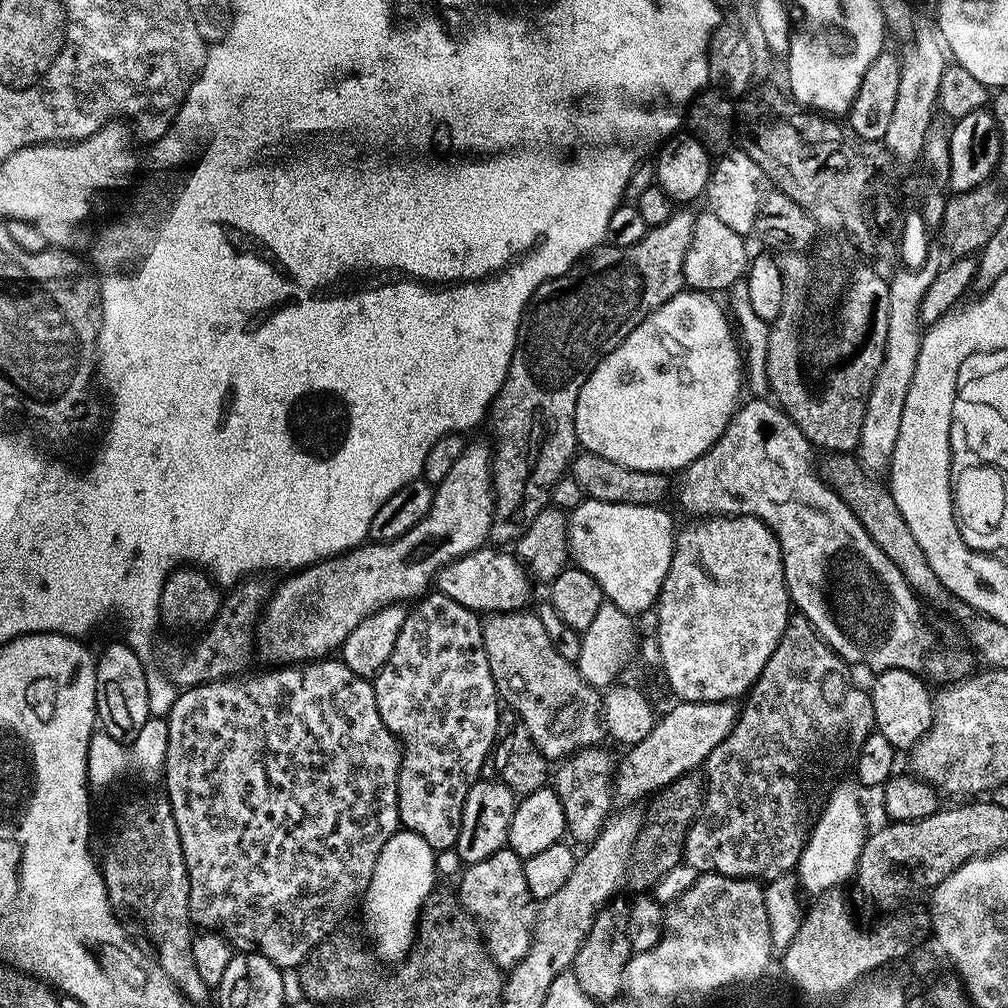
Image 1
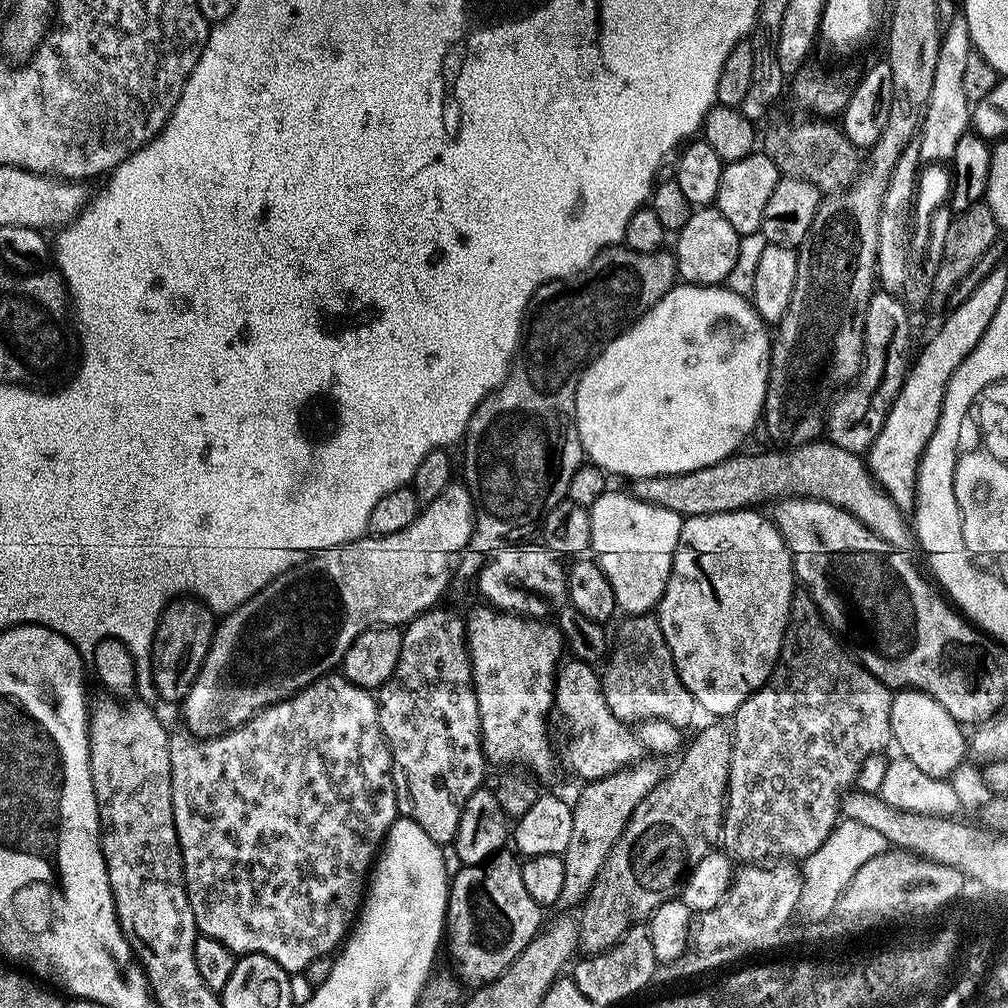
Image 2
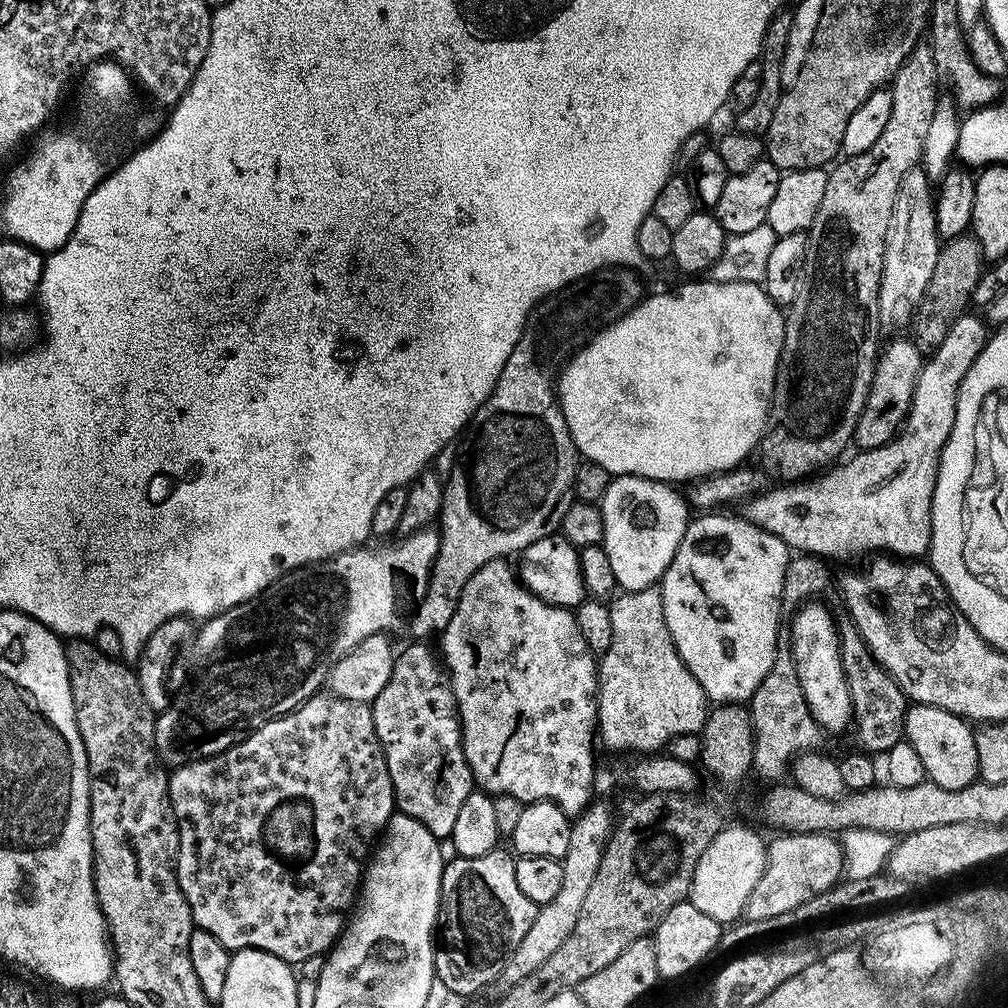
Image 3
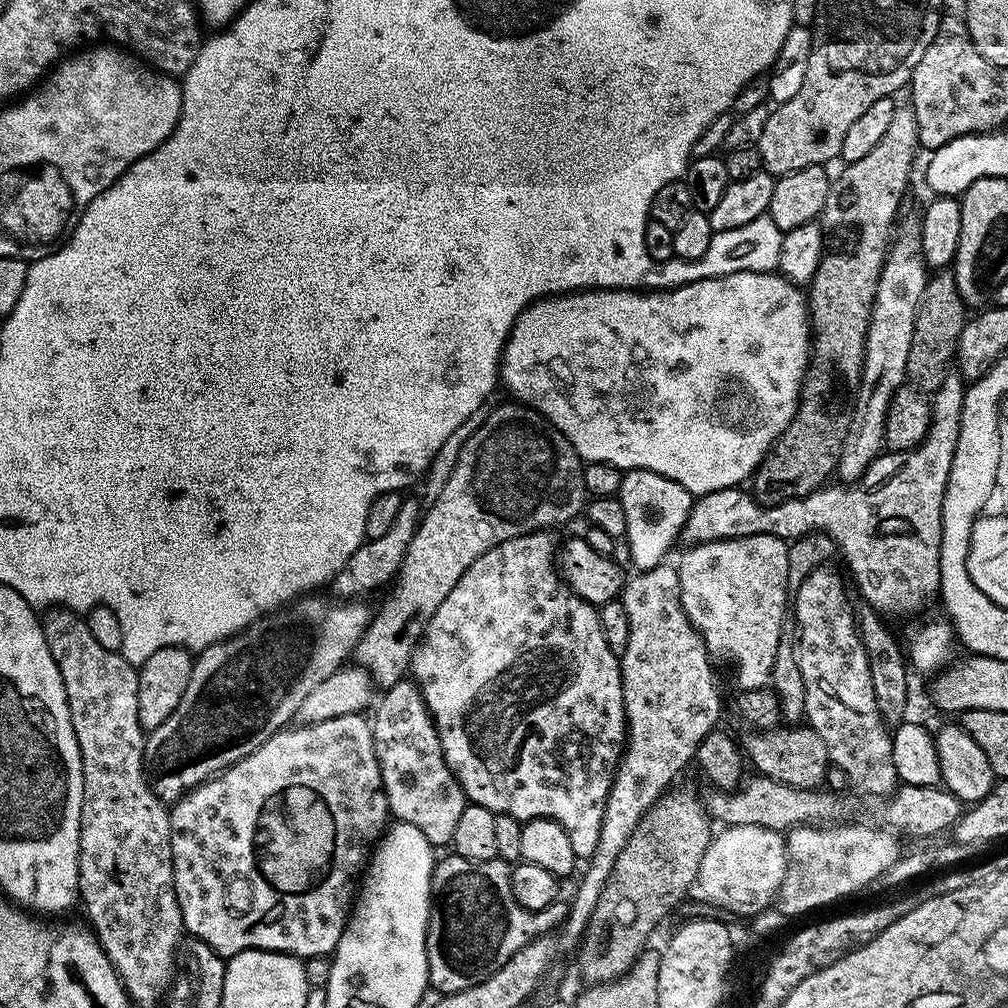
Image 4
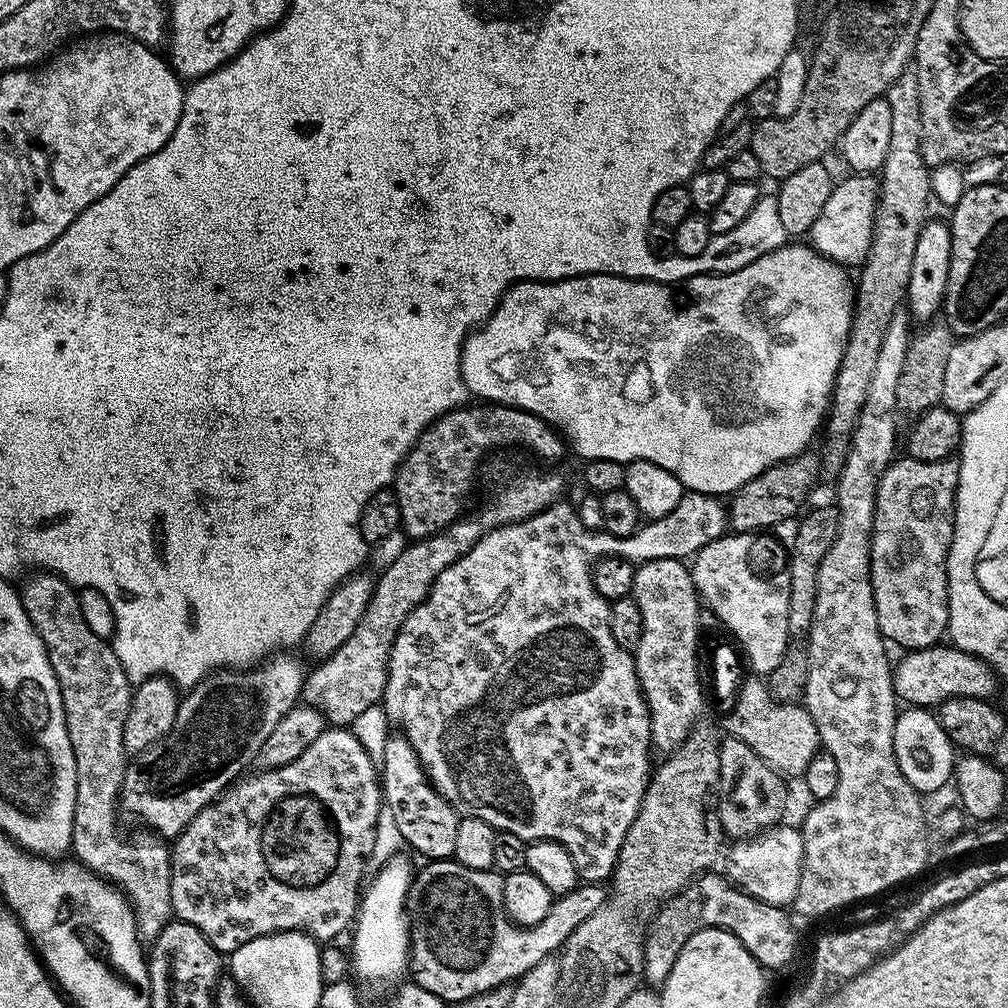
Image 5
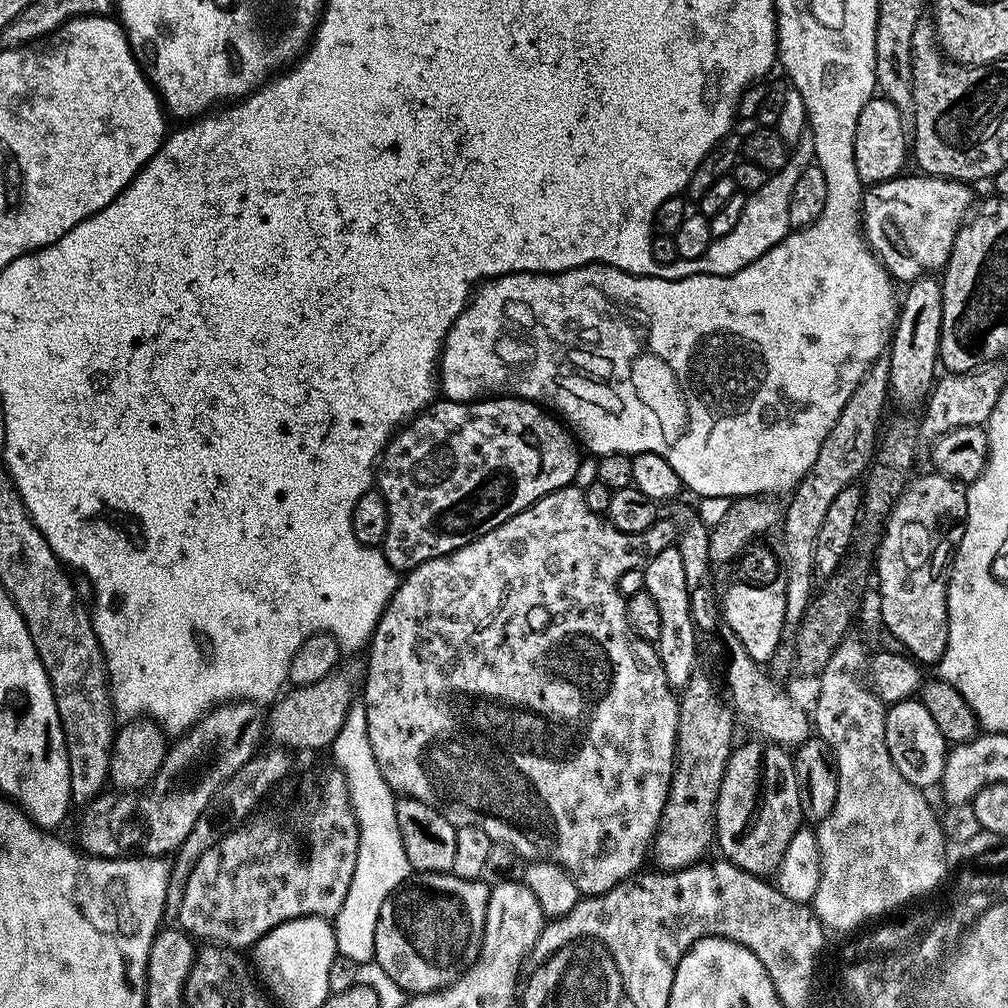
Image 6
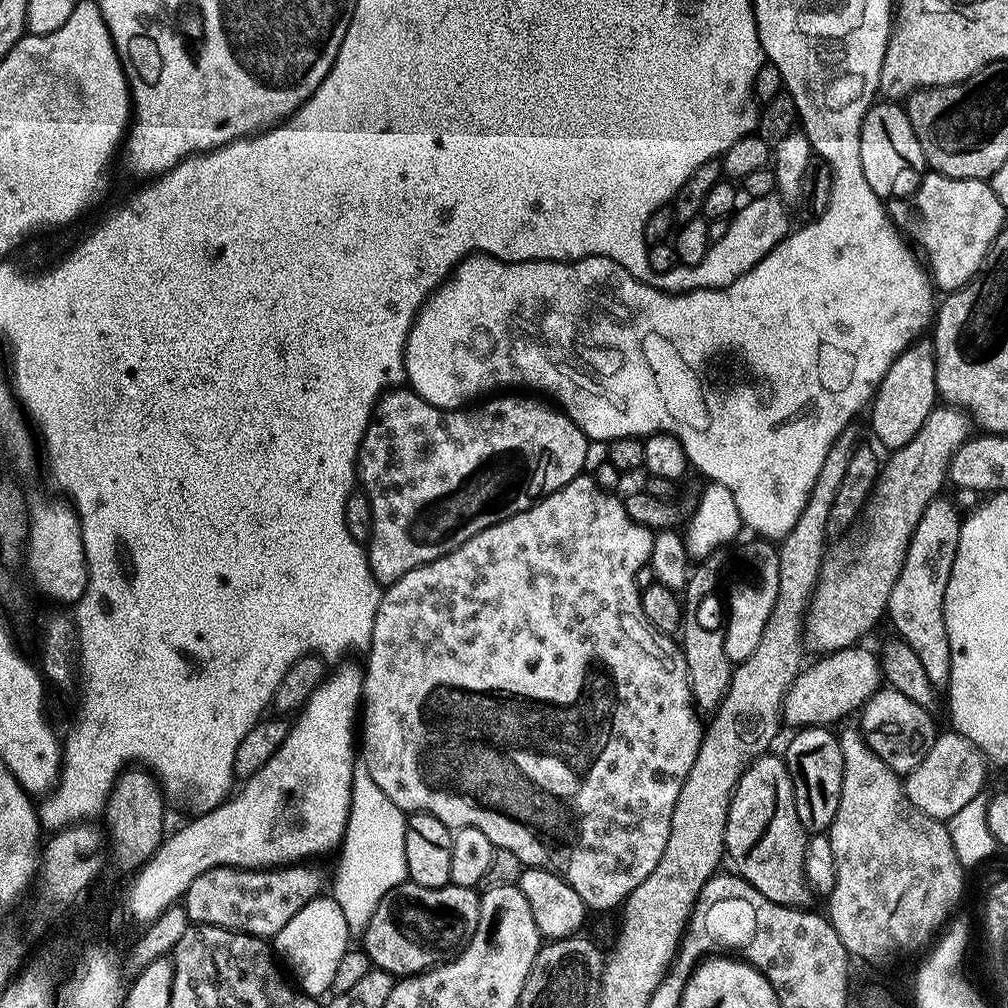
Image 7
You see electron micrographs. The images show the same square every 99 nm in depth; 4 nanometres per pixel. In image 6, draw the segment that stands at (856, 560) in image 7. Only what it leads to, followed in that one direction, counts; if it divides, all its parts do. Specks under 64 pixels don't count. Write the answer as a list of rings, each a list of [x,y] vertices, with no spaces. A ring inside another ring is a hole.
[[[993,362],[985,364],[982,368],[976,368],[973,372],[941,375],[933,383],[926,397],[926,403],[922,408],[924,416],[919,417],[921,441],[931,442],[937,436],[962,426],[978,428],[986,425],[998,402],[1000,392],[1006,387],[1002,365],[1003,363]]]

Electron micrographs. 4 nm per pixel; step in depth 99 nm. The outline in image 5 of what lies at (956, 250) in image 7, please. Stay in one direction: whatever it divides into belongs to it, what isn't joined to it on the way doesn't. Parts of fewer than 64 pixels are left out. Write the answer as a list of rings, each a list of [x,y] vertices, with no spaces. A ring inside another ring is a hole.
[[[848,174],[844,181],[833,187],[830,199],[826,206],[822,206],[822,214],[814,221],[814,226],[808,231],[807,239],[811,247],[815,248],[821,256],[832,260],[835,264],[849,266],[848,264],[863,265],[868,259],[868,251],[872,245],[872,223],[876,221],[876,206],[880,198],[880,181],[872,174]]]

